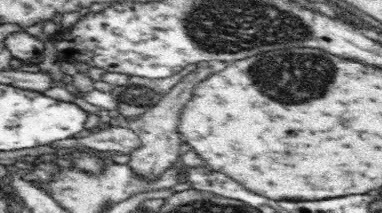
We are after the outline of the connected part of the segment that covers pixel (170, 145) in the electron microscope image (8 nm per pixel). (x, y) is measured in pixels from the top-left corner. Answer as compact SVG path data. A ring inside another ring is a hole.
M197 66L194 72L190 72L189 75L186 73L184 79L175 84L156 106L150 106L150 110L145 114L123 122L141 141L141 145L131 152L128 162L129 168L132 168L138 180L148 180L148 182L158 180L168 168L180 163L180 145L184 142L179 134L181 111L192 98L195 86L211 74L210 67Z

